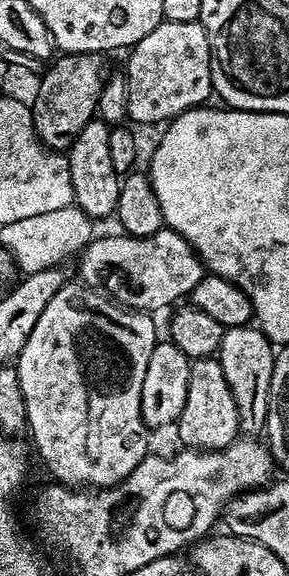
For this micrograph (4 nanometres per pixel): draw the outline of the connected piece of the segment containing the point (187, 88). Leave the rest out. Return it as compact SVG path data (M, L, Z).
M200 20L179 23L162 21L139 43L128 50L129 62L123 66L127 83L128 120L141 125L156 121L168 123L174 117L204 106L213 93L209 66L209 40Z

